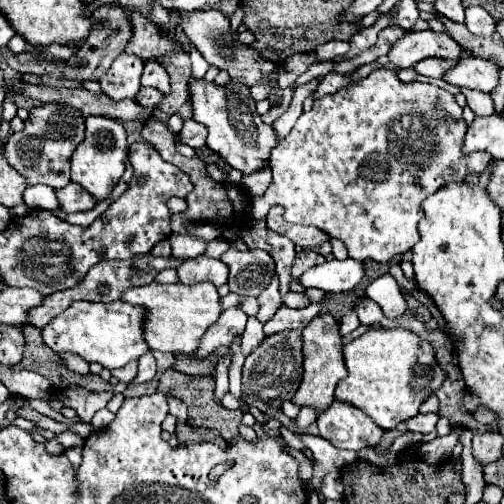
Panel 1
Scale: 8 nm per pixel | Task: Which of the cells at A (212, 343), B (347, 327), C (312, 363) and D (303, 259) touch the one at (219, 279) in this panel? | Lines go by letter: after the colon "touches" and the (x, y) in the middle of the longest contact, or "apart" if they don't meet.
A: apart
B: apart
C: apart
D: apart

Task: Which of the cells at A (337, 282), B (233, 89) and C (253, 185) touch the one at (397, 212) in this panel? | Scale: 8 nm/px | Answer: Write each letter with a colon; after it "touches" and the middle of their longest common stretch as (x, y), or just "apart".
A: touches (356, 260)
B: touches (270, 153)
C: touches (269, 183)

